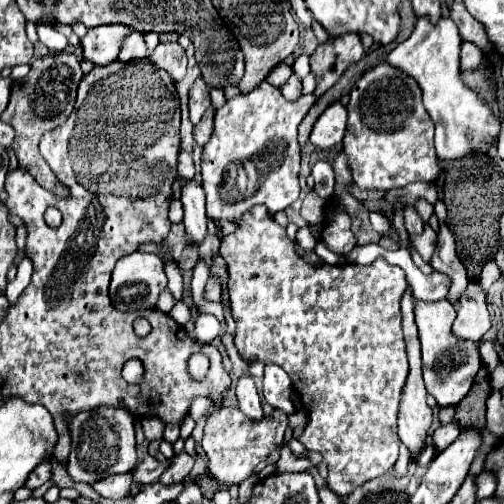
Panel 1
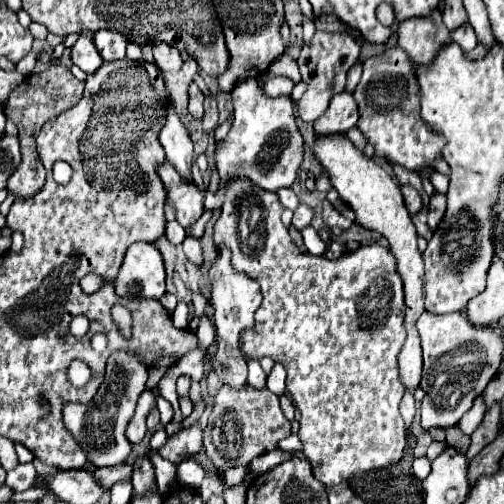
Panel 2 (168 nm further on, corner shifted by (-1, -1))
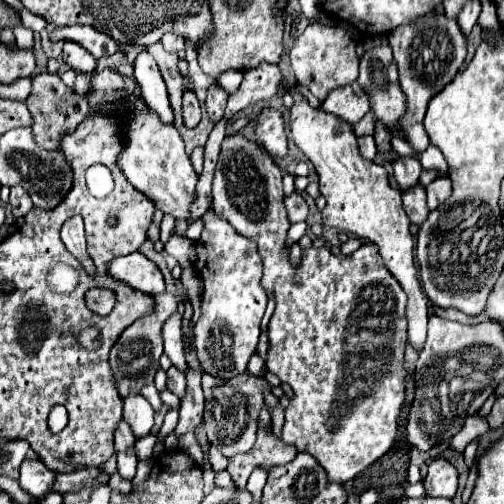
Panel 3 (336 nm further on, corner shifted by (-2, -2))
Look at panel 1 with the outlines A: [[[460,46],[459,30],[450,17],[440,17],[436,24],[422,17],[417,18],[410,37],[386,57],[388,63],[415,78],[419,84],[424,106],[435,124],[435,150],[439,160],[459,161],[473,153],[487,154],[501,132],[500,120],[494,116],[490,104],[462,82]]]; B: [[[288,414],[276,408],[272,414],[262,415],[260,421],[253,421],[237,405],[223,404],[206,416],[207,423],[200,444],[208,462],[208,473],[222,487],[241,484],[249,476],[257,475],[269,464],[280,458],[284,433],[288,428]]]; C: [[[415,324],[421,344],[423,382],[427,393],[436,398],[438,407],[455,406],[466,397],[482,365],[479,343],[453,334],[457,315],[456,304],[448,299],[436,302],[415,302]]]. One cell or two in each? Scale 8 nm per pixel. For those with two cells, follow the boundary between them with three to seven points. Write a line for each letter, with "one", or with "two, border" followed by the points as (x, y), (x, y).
A: one
B: one
C: one

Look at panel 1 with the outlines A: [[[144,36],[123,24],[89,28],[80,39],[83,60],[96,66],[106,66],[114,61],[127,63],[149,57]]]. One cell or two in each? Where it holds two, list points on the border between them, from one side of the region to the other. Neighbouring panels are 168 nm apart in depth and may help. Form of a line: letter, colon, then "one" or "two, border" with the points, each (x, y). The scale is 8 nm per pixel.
A: two, border (132, 30), (122, 40), (117, 60)

